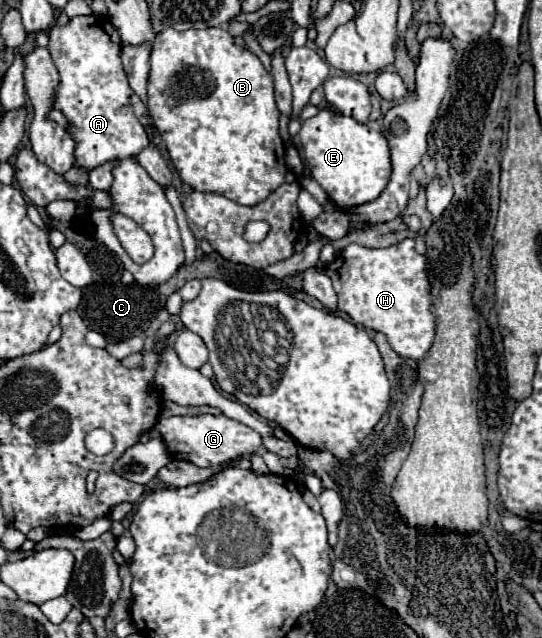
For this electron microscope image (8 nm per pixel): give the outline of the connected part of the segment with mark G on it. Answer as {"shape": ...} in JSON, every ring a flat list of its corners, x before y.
{"shape":[[203,415,203,417,189,417,183,421,181,417,167,417,157,421,157,431,161,433,173,459,185,459,195,465,197,465,197,459,201,459,201,465,205,467,251,455,261,447,261,435,257,431,253,431,251,427,239,421,227,419,225,415,219,415,219,417]]}

